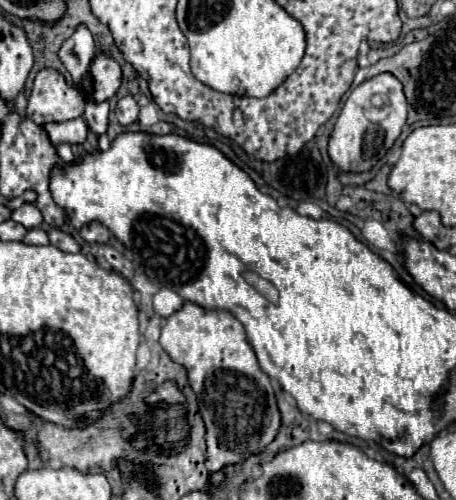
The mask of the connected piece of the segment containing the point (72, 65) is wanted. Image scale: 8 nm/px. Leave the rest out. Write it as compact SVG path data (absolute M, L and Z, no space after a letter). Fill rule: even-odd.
M79 24L77 30L69 40L63 42L59 50L61 62L69 70L75 82L79 82L85 90L89 90L87 84L87 64L91 64L91 56L95 56L95 44L89 28L85 24Z

